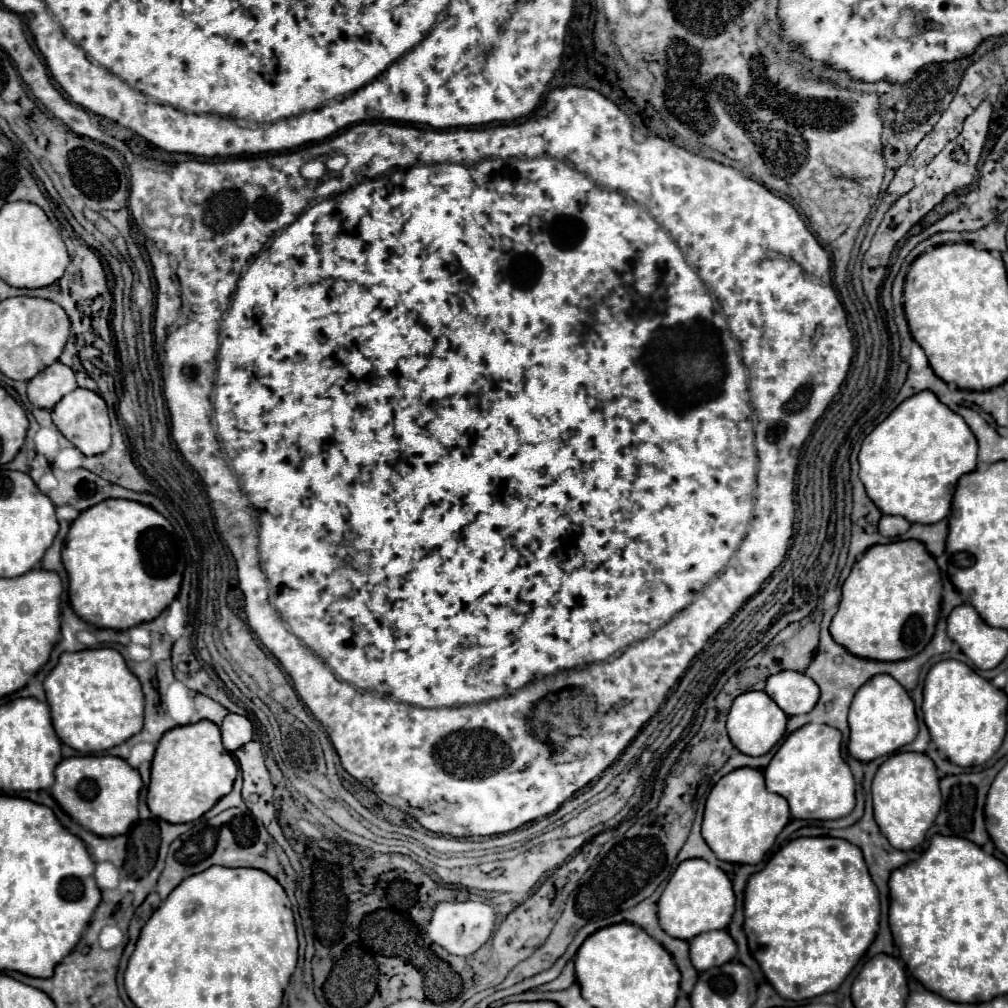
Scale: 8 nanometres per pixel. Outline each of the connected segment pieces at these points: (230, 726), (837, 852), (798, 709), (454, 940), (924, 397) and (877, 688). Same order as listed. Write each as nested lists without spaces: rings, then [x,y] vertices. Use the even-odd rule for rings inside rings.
[[[228,714],[220,726],[222,742],[228,752],[236,752],[242,748],[242,744],[248,744],[252,740],[252,724],[246,716],[240,714]]]
[[[796,838],[780,848],[768,864],[752,874],[744,898],[744,934],[764,976],[782,998],[810,1000],[836,990],[858,964],[878,932],[878,890],[858,846],[842,838]]]
[[[778,672],[766,680],[766,694],[788,714],[806,714],[814,708],[820,688],[802,672]]]
[[[438,902],[432,910],[432,918],[426,926],[426,934],[432,944],[448,950],[456,956],[470,956],[474,954],[492,934],[496,920],[496,910],[484,902]]]
[[[930,390],[918,392],[906,398],[882,424],[878,424],[862,442],[858,462],[860,462],[860,480],[874,504],[882,514],[898,514],[910,522],[934,524],[950,514],[950,504],[954,496],[956,482],[962,474],[968,474],[976,468],[978,442],[964,418],[952,412],[938,396]]]
[[[878,674],[870,678],[856,692],[850,706],[848,722],[850,722],[848,752],[862,762],[870,762],[874,758],[892,754],[902,746],[910,744],[918,734],[918,722],[916,722],[916,710],[912,698],[908,696],[906,688],[898,684],[898,680],[886,674]]]

